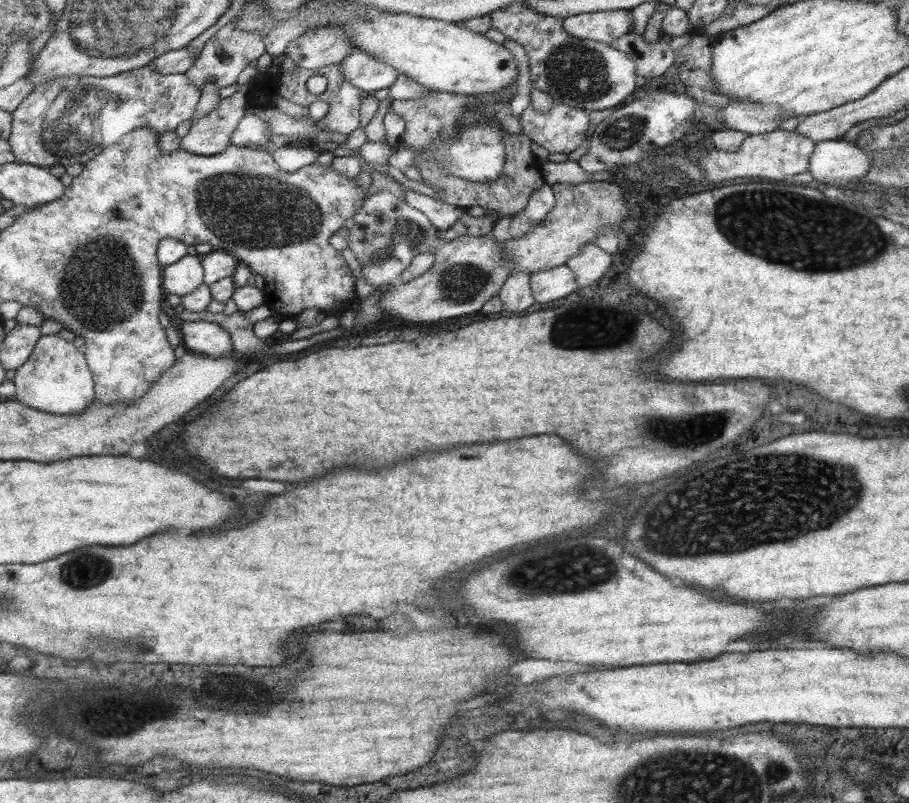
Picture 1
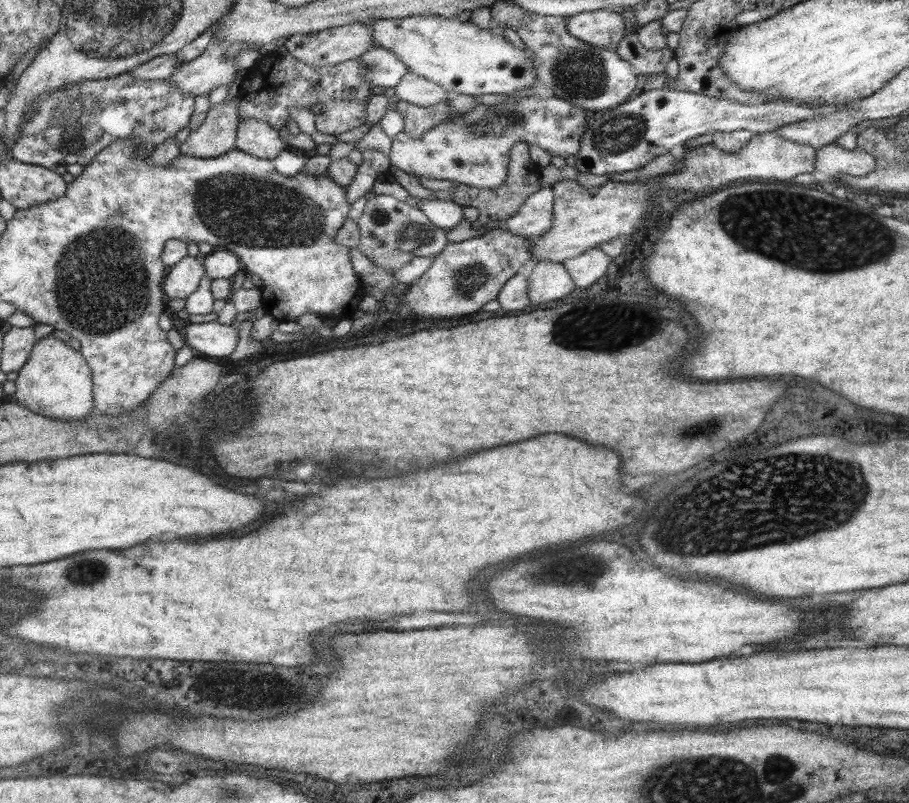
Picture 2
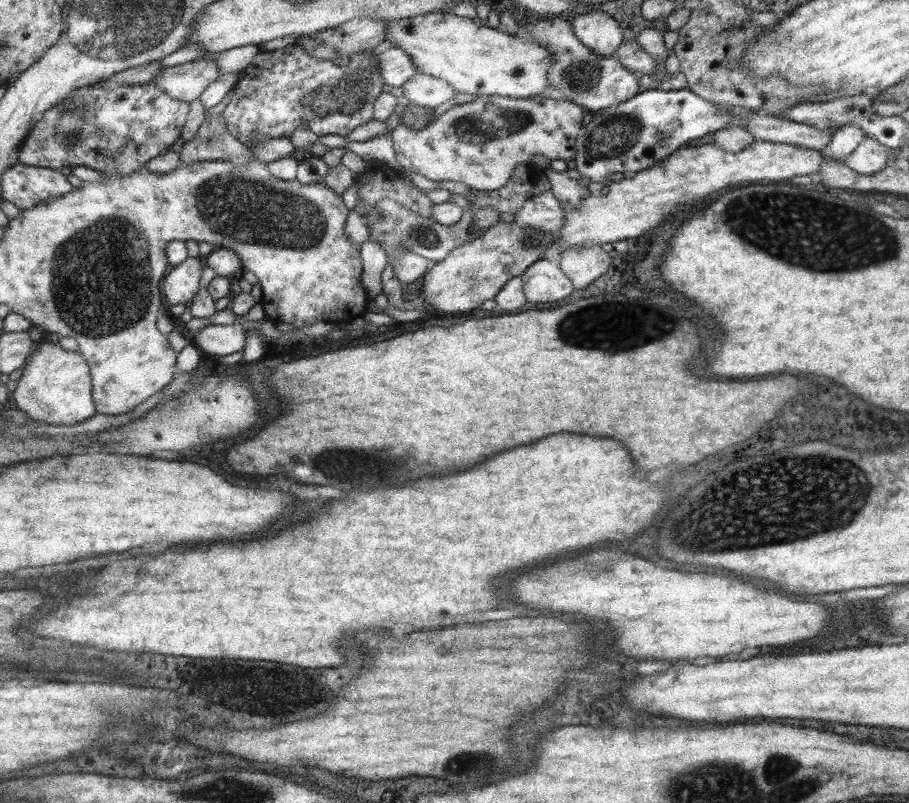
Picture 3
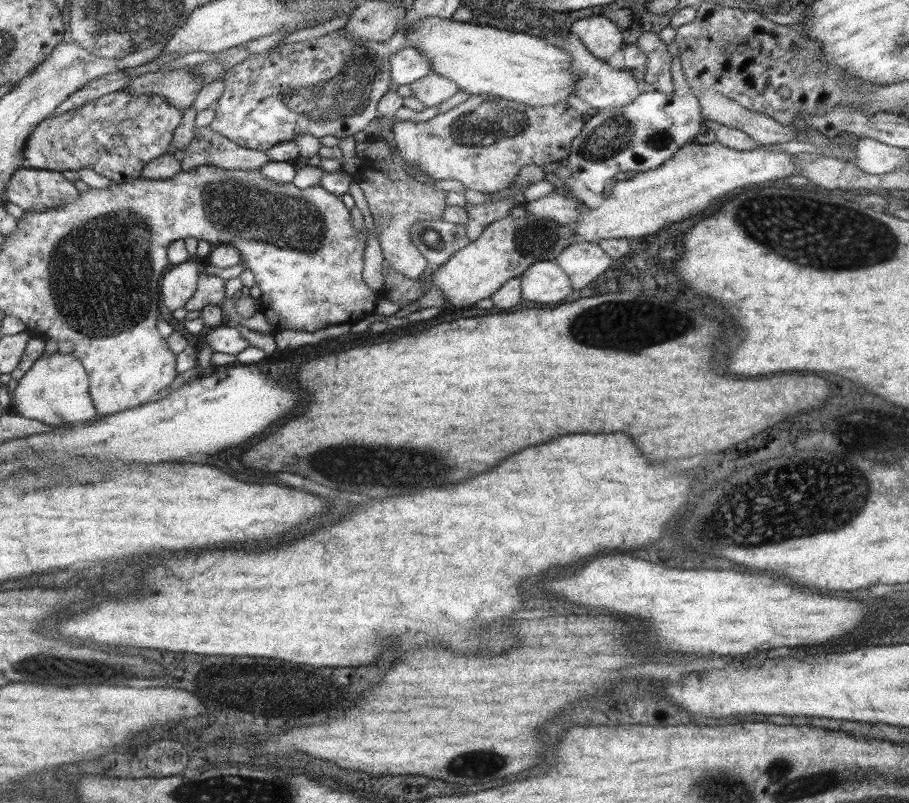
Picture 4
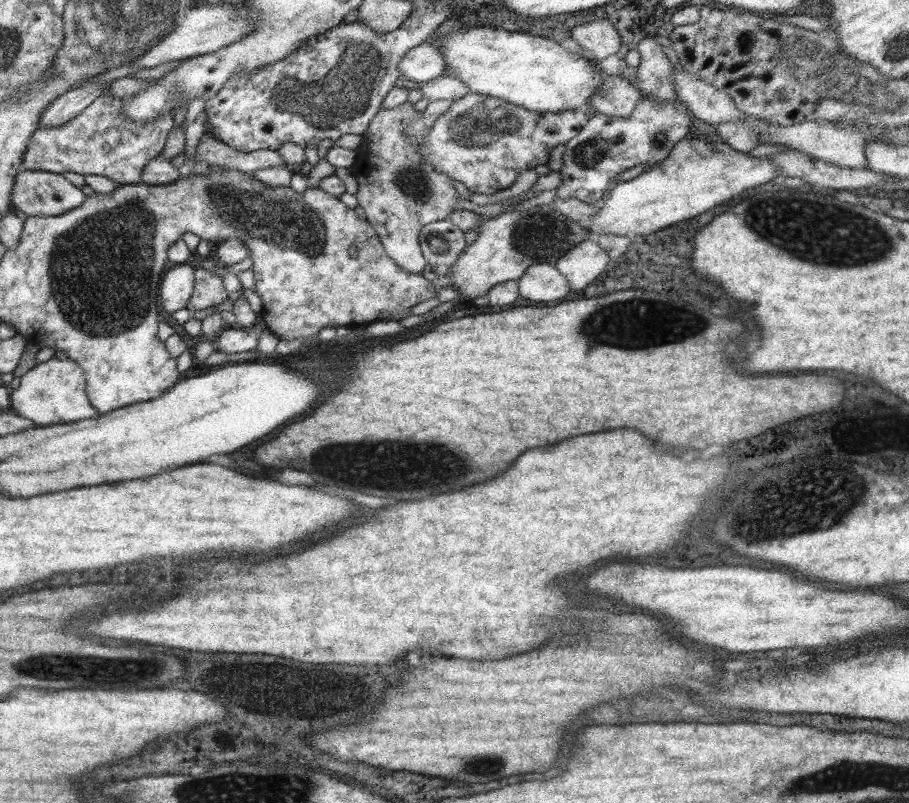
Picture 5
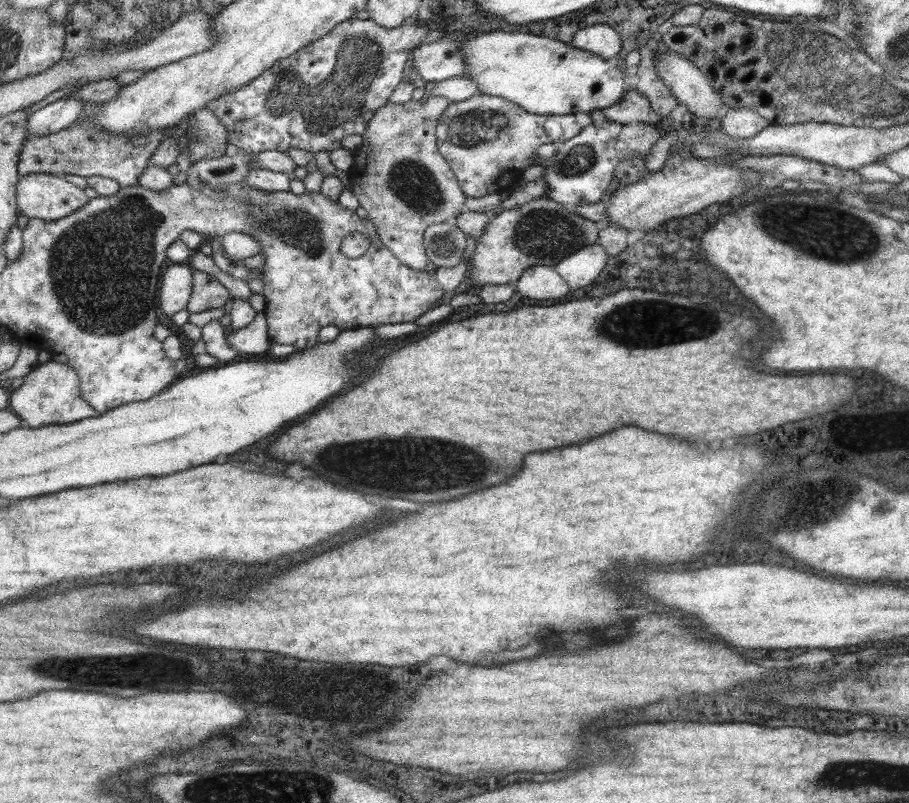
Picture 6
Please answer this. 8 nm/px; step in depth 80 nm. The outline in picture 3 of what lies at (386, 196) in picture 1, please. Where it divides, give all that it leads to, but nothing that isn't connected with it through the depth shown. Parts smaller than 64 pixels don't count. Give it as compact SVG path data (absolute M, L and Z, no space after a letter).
M385 197L376 205L368 207L363 215L368 230L368 240L372 240L383 250L387 256L392 256L396 248L412 251L413 254L421 255L432 264L439 262L452 248L469 242L471 234L465 232L467 214L451 226L441 226L430 216L422 217L412 210L401 206L398 202Z

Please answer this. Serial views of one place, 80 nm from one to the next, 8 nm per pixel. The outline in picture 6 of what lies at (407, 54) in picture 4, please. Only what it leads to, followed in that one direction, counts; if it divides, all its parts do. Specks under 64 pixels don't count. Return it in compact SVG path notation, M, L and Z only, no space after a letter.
M452 38L421 43L411 53L411 68L423 82L439 82L452 76L464 76L465 63Z

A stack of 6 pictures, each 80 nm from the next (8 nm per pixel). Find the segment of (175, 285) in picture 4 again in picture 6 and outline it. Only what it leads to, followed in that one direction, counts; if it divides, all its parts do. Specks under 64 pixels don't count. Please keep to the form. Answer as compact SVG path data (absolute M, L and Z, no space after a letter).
M174 263L166 269L160 289L159 309L167 317L188 308L194 291L194 271L188 264Z

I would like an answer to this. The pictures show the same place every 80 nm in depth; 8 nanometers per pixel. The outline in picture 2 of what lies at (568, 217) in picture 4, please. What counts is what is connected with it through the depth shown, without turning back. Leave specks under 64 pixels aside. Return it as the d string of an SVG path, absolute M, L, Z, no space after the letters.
M540 187L536 193L525 199L513 216L502 221L503 228L513 236L543 234L550 227L552 217L552 196L550 187Z

